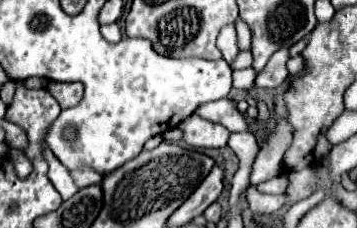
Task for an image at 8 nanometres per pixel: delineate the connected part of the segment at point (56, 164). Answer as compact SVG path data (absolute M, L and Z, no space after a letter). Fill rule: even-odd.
M49 149L45 151L45 159L49 163L49 171L47 171L49 181L55 185L55 189L61 193L63 199L71 199L77 193L77 185L71 173L61 165L61 161L57 161L57 157Z

